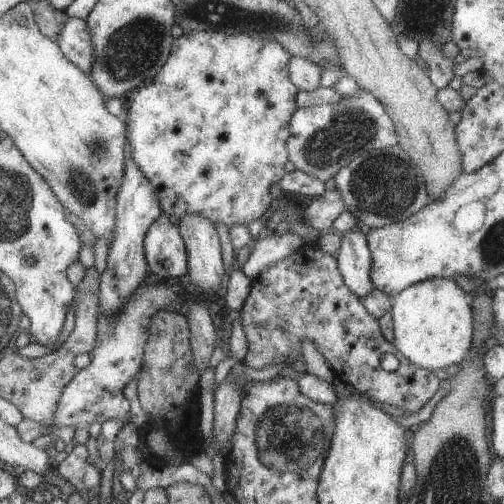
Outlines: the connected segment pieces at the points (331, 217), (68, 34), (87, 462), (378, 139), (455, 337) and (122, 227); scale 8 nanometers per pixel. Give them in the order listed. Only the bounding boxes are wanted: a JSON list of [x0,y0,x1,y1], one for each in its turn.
[[305,189,346,234],[57,17,95,76],[55,445,101,499],[287,89,398,182],[393,278,474,371],[99,138,164,315]]

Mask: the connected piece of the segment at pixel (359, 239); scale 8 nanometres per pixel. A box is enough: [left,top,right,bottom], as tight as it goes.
[337,229,375,300]

